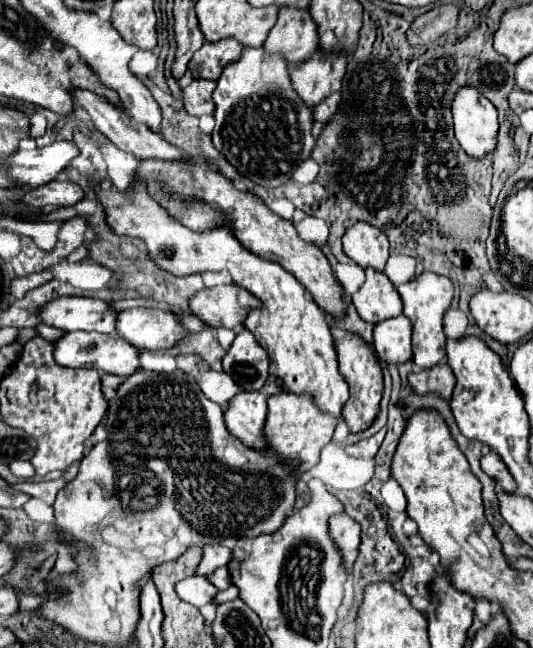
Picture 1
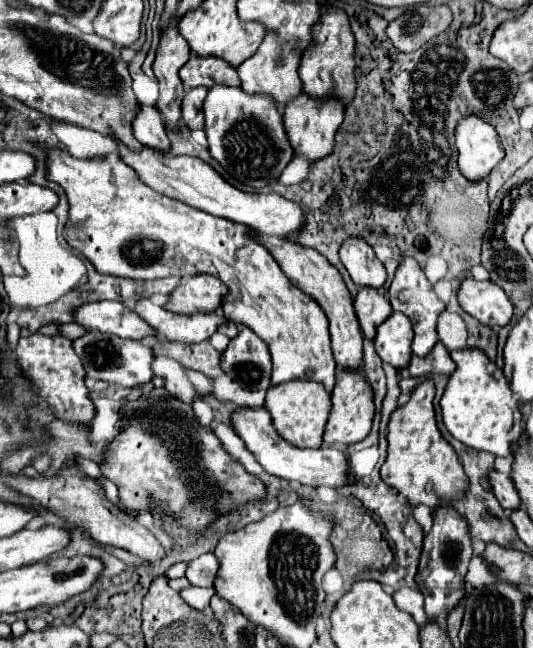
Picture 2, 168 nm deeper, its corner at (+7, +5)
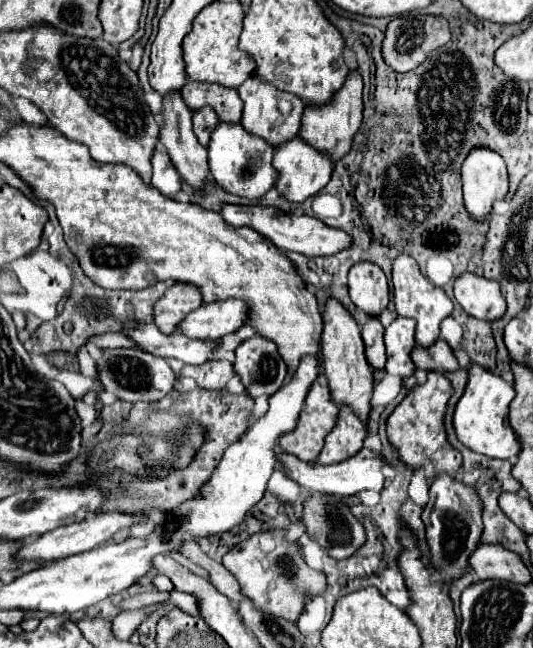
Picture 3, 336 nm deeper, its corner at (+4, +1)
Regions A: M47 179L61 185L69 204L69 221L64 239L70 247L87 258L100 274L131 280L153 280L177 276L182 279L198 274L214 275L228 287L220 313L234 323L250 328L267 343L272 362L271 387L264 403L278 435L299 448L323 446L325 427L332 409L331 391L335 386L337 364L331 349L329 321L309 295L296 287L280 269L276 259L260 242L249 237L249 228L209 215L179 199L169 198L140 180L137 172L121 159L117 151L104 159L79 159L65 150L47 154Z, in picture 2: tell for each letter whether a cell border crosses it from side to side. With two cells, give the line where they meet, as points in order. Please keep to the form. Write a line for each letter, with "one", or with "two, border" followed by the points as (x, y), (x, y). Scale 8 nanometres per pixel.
A: two, border (271, 386), (287, 380), (311, 379), (319, 382), (330, 394)

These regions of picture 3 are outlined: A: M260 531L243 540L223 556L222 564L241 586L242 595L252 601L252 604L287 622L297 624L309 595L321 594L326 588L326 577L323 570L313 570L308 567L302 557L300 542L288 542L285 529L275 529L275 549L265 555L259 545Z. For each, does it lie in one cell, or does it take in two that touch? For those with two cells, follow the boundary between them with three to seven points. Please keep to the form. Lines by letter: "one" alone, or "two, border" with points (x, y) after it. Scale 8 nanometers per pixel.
A: one

